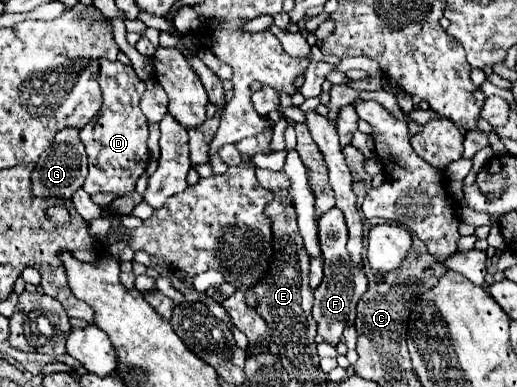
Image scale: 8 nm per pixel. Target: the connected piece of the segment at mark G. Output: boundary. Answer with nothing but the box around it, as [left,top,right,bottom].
[32,129,88,197]

